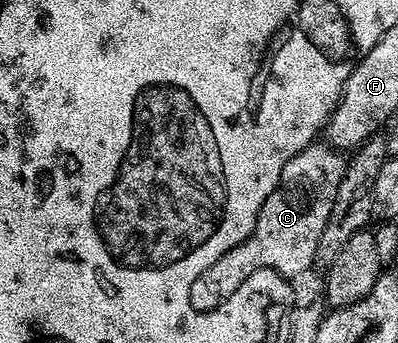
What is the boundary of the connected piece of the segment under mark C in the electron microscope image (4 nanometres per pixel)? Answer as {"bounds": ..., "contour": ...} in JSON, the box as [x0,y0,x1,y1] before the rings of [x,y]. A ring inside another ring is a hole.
{"bounds":[204,144,346,296],"contour":[[[328,144],[311,145],[291,160],[287,160],[279,176],[279,184],[271,192],[271,196],[267,196],[267,200],[261,204],[257,223],[248,231],[249,238],[243,239],[242,242],[240,239],[228,247],[219,256],[219,260],[215,260],[215,264],[211,264],[211,268],[205,271],[204,281],[213,282],[218,295],[224,296],[235,292],[235,288],[239,288],[239,284],[243,284],[243,280],[247,280],[247,276],[251,276],[251,272],[256,270],[274,270],[284,278],[292,280],[299,276],[299,272],[310,269],[317,256],[319,236],[323,236],[323,228],[327,228],[331,204],[335,200],[335,192],[339,192],[339,180],[343,180],[346,163],[346,159]]]}

